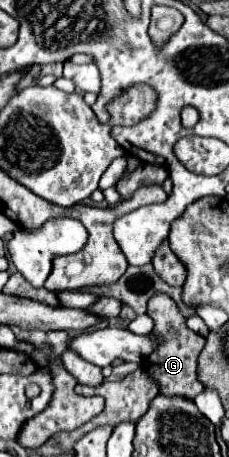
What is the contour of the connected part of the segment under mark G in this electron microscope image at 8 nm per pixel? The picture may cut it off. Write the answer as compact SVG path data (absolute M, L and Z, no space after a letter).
M154 292L154 296L148 300L148 316L154 320L154 334L164 338L162 346L154 350L144 362L142 368L150 372L150 376L160 384L160 392L166 396L184 396L184 398L194 398L196 394L202 392L202 382L196 376L196 360L198 354L202 352L206 340L204 336L192 332L186 328L186 318L182 316L178 304L166 294L166 292Z

